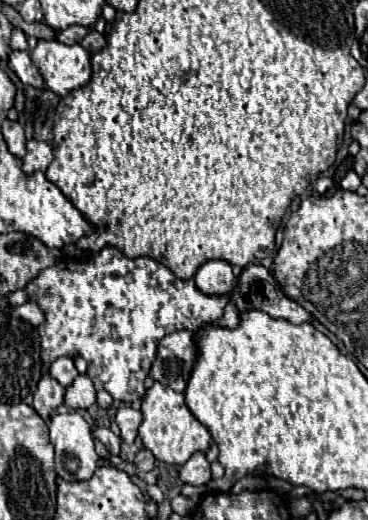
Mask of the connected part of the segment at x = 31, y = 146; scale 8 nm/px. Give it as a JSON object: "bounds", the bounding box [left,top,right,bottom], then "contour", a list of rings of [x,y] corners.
{"bounds":[22,139,52,173],"contour":[[[30,139],[26,143],[26,157],[22,159],[22,171],[24,173],[34,173],[34,171],[46,171],[46,167],[52,163],[52,147],[44,141]]]}

